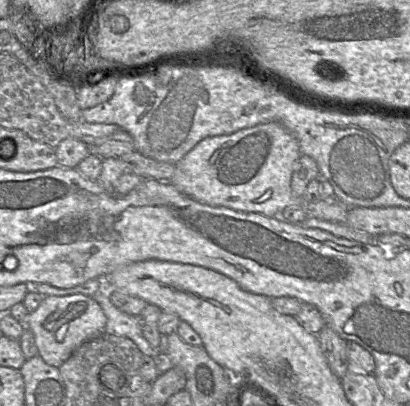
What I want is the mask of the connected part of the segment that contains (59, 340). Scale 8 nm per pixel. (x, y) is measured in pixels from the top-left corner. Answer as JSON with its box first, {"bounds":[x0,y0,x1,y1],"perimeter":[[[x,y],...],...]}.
{"bounds":[23,296,107,368],"perimeter":[[[44,296],[38,308],[28,313],[23,323],[29,328],[38,348],[38,355],[50,366],[59,368],[83,343],[105,332],[107,317],[100,305],[90,296]]]}

